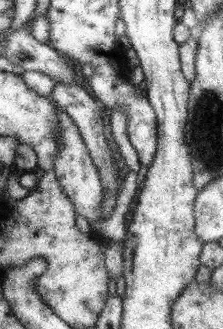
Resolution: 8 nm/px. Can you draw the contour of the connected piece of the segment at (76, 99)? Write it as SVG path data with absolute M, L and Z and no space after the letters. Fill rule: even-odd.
M77 83L55 84L53 91L48 97L75 122L78 132L81 134L82 139L84 139L84 145L86 145L86 149L90 152L90 159L92 159L92 163L94 163L98 170L100 181L102 181L101 186L117 198L118 189L121 186L120 176L118 175L119 168L114 164L114 156L108 145L108 138L104 136L104 120L102 119L102 109L100 109L100 106Z

